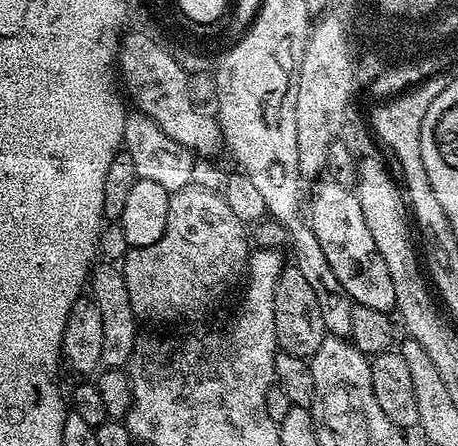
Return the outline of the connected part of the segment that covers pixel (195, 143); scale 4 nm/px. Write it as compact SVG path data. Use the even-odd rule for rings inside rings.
M131 37L126 39L122 64L134 91L133 105L141 113L147 114L164 132L168 132L176 144L187 146L195 155L206 160L213 159L213 154L223 153L222 130L218 127L217 117L210 115L209 118L204 111L194 107L190 99L190 86L186 83L188 74L178 70L178 66L174 66L166 54L155 49L154 44L146 38Z

